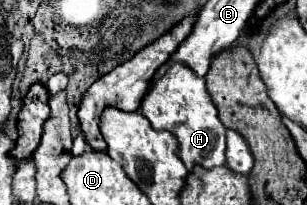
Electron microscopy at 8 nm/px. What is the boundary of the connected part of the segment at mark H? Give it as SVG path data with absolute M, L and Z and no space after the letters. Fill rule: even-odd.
M171 64L171 68L145 94L139 110L155 130L165 128L177 136L179 156L187 170L193 170L195 164L201 164L203 168L225 164L225 126L221 124L217 108L209 98L205 78L191 72L187 64Z

